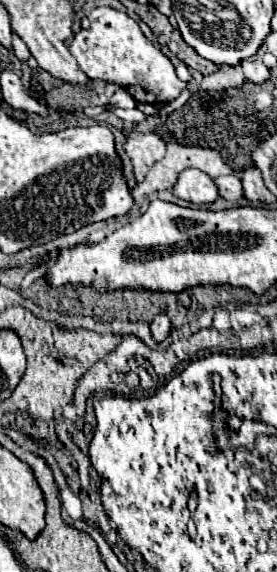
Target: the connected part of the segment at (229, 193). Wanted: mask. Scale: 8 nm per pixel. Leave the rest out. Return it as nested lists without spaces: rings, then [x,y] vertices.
[[[230,174],[230,176],[220,176],[214,180],[218,190],[220,190],[220,196],[230,200],[230,202],[238,202],[244,194],[242,194],[242,182],[238,176]]]

